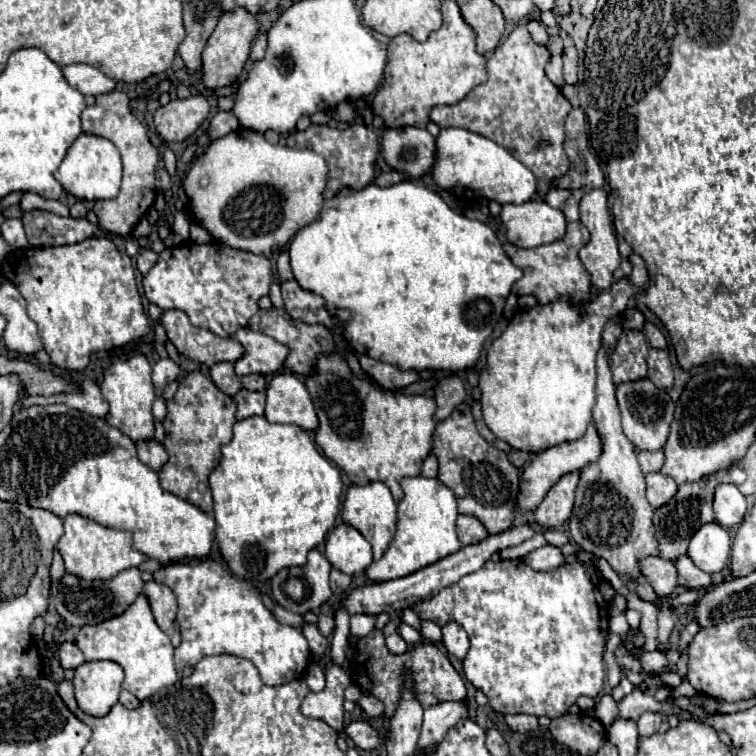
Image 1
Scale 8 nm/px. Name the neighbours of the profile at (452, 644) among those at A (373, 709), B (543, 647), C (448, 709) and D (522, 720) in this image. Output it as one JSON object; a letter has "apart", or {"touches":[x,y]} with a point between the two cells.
{"A":"apart","B":{"touches":[464,630]},"C":"apart","D":"apart"}

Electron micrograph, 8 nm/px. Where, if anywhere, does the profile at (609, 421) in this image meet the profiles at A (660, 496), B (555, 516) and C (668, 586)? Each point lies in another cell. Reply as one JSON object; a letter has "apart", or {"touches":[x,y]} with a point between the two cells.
{"A":{"touches":[645,493]},"B":{"touches":[574,495]},"C":{"touches":[643,576]}}

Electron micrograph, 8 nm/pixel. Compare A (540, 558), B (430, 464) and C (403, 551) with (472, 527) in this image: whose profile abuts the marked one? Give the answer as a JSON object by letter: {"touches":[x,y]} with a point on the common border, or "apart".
{"A":"apart","B":"apart","C":{"touches":[456,531]}}

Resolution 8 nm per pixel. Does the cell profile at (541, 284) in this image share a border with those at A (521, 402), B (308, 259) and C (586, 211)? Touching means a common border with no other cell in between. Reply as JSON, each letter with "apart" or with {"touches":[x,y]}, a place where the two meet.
{"A":{"touches":[568,297]},"B":{"touches":[513,265]},"C":{"touches":[581,247]}}

